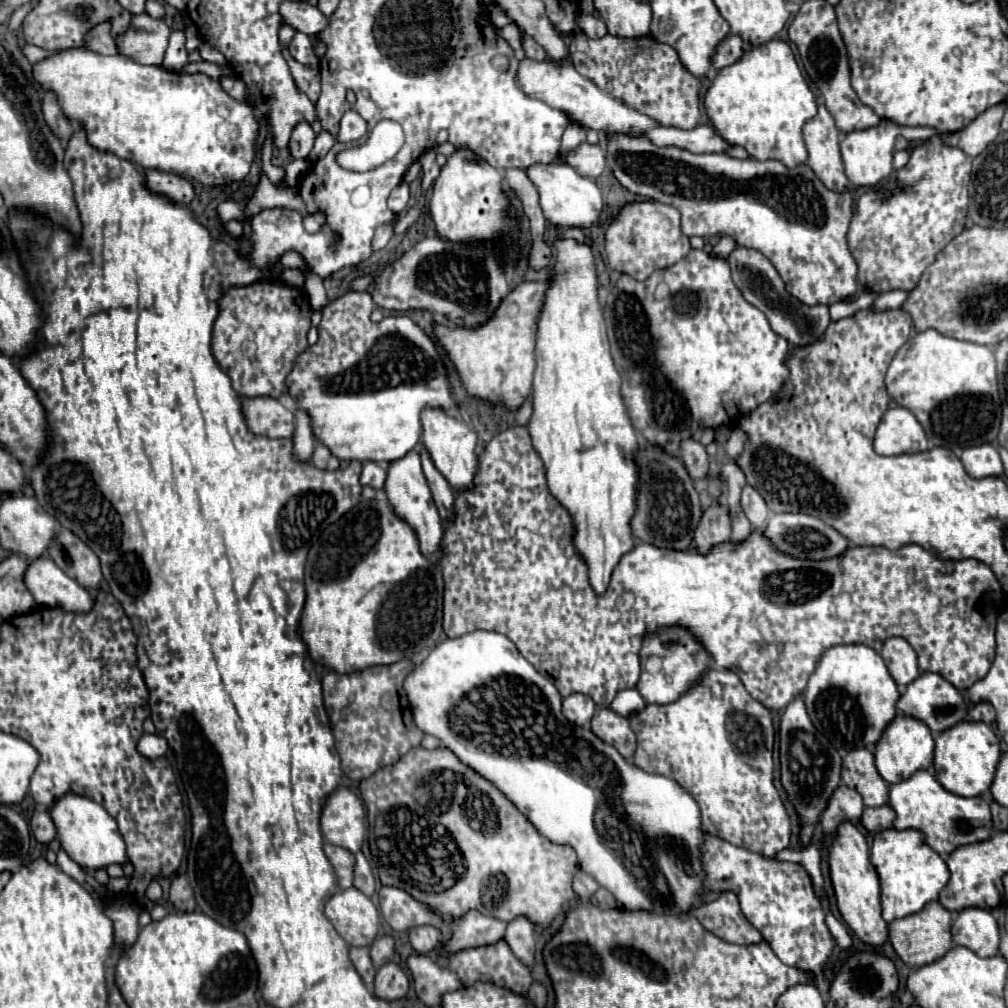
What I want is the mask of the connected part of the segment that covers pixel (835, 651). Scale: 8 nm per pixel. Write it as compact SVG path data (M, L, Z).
M853 643L829 647L821 655L803 699L817 731L821 731L839 753L847 753L857 747L871 749L879 741L883 729L897 713L899 691L881 655L867 645Z

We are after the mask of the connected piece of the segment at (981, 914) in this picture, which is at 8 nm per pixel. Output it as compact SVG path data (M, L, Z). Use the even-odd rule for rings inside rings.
M969 907L957 913L951 925L953 943L971 949L979 957L993 957L999 949L999 927L987 909Z

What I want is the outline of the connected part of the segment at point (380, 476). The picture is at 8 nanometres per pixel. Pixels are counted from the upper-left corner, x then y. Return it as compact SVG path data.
M365 461L363 463L363 471L361 471L361 483L363 485L369 485L373 489L383 489L385 475L387 475L387 469L385 469L383 463Z

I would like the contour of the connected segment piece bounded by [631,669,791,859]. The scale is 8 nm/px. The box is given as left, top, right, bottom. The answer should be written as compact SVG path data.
M711 669L705 679L669 705L647 705L631 717L637 735L633 765L681 783L701 807L701 829L709 835L775 859L791 843L789 813L773 785L773 721L765 705L755 701L733 671Z

